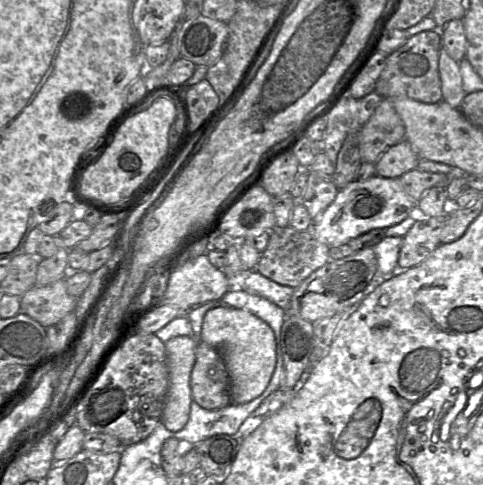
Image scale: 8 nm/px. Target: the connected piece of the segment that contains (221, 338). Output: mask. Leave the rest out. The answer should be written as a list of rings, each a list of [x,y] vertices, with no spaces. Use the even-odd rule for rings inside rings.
[[[217,307],[205,314],[199,340],[216,348],[222,356],[230,378],[231,404],[250,402],[263,393],[269,384],[276,365],[275,336],[266,322],[246,310],[234,307]]]

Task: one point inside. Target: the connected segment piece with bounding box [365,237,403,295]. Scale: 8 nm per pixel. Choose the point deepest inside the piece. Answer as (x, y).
(387, 251)

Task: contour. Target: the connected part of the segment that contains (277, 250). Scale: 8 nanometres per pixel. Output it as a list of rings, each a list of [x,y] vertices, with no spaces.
[[[275,226],[270,232],[268,245],[261,253],[255,270],[280,285],[296,288],[330,260],[329,249],[326,244],[315,239],[310,231],[296,231],[290,226],[286,228]]]

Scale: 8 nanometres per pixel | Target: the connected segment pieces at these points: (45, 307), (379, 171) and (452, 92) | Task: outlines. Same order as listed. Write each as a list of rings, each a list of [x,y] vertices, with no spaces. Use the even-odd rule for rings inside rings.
[[[65,279],[45,286],[33,286],[20,297],[20,311],[40,323],[44,328],[52,326],[70,312],[75,311],[77,299],[68,294]]]
[[[407,140],[385,150],[375,163],[375,173],[383,178],[400,178],[416,169],[420,158]]]
[[[442,46],[439,51],[438,70],[441,82],[442,100],[453,108],[459,109],[466,95],[463,90],[459,62],[452,59]]]

